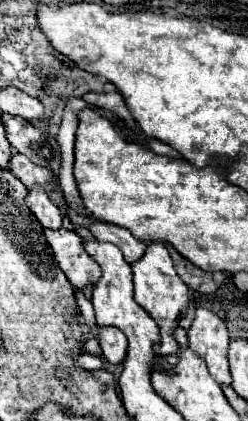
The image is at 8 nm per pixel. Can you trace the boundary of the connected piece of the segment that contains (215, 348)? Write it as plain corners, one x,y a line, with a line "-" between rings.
198,307
196,319
188,329
188,347
206,361
210,375
220,385
230,385
232,377
228,371
228,329
218,315

